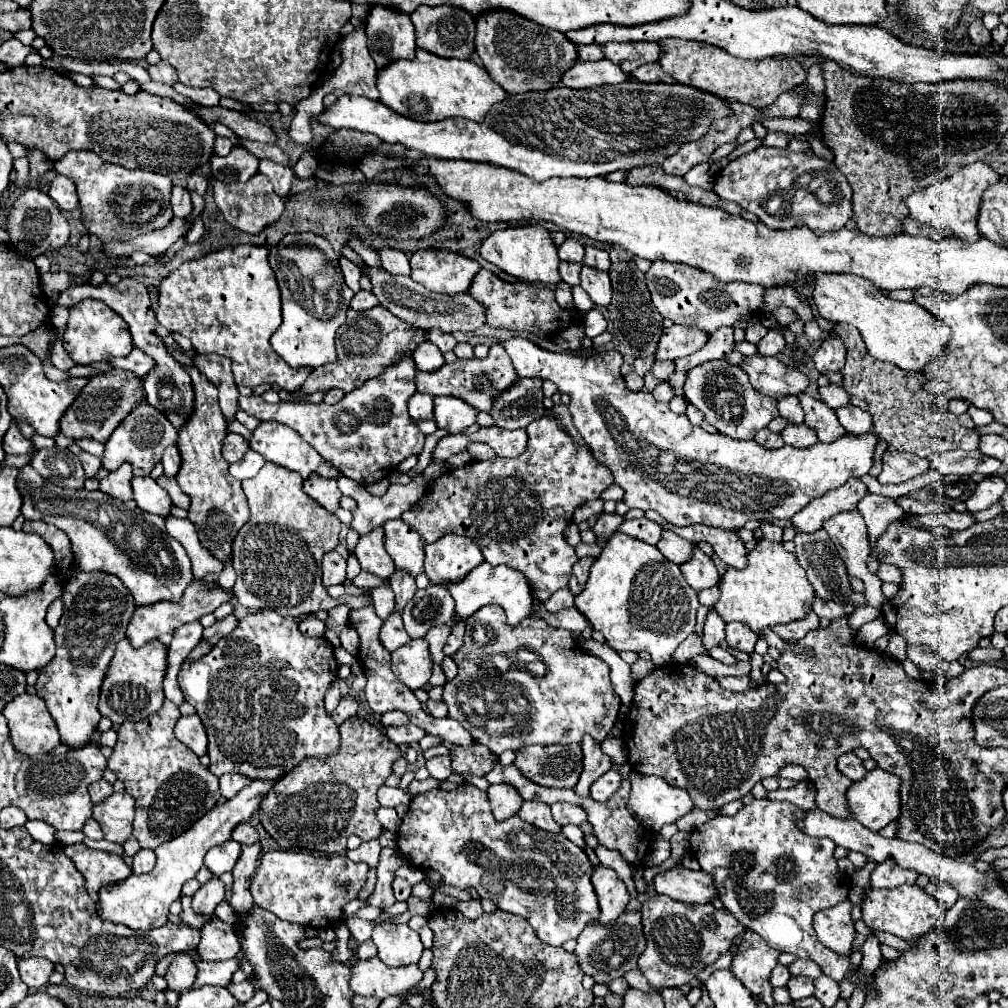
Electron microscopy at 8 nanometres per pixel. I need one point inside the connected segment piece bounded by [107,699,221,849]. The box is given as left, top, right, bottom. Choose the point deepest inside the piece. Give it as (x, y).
(171, 789)

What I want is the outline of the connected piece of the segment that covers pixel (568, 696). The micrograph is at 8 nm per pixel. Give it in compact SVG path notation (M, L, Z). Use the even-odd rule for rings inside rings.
M499 605L481 607L469 619L465 619L465 641L461 649L453 655L453 661L459 667L459 673L453 681L443 687L443 701L449 707L449 717L457 719L475 741L489 747L491 753L501 755L503 751L519 751L527 745L571 745L581 743L583 735L591 735L597 743L603 743L609 729L613 727L619 713L619 697L613 691L609 679L609 665L583 651L579 641L571 637L571 631L549 627L539 619L523 619L519 625L509 625L505 611ZM519 649L529 649L541 657L547 671L543 677L537 677L529 671L509 669L501 673L495 665L489 665L489 659L495 655L517 653ZM519 695L527 699L527 703L519 703Z

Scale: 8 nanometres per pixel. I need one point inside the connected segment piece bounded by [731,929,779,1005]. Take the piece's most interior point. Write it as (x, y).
(753, 963)

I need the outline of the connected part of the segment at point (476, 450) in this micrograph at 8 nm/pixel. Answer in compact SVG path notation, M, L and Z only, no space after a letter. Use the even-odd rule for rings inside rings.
M469 443L467 445L467 451L469 451L471 459L475 459L475 461L485 461L485 459L495 457L493 451L491 451L491 447L489 445L483 445L483 443Z

